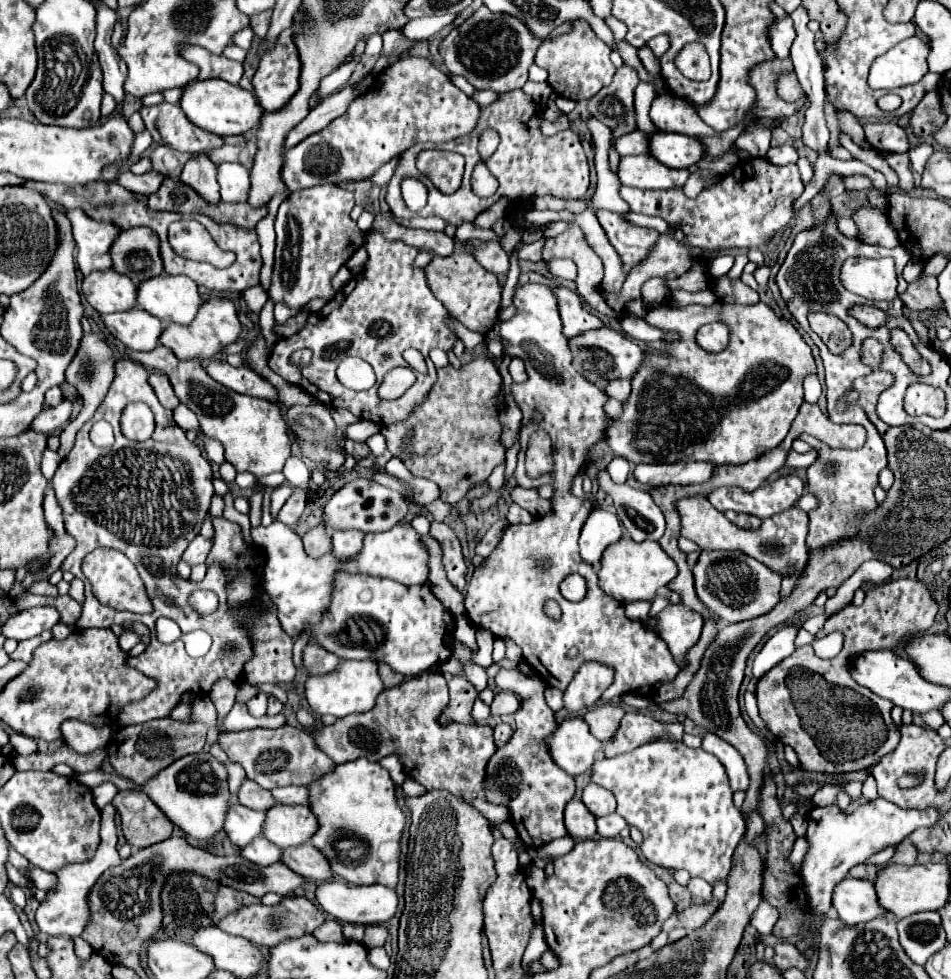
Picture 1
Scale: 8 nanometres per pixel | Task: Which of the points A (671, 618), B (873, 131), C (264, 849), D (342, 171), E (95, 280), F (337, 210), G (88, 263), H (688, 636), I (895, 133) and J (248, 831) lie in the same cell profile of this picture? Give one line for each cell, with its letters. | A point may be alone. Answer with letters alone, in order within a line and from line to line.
A H
B I
C
D
E
F
G
J

